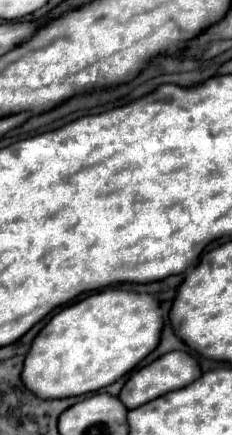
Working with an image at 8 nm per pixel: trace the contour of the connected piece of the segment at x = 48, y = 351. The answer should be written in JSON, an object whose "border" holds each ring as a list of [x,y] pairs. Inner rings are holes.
{"border":[[[106,288],[60,310],[40,330],[26,356],[22,380],[40,398],[66,398],[102,390],[158,348],[162,328],[162,310],[152,294]]]}

